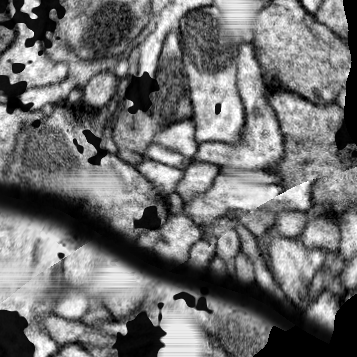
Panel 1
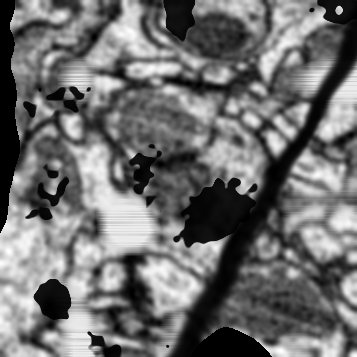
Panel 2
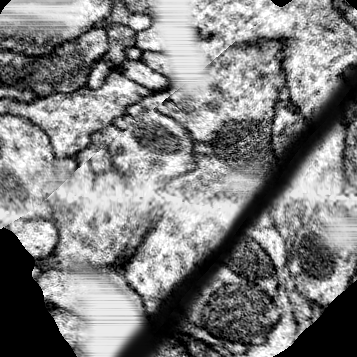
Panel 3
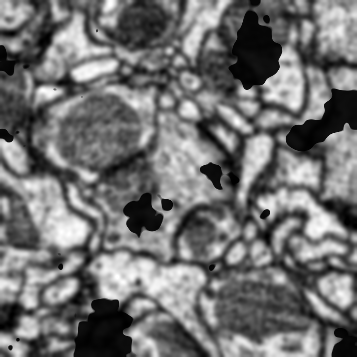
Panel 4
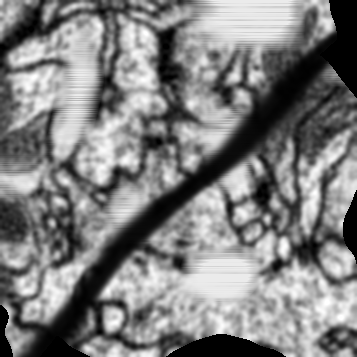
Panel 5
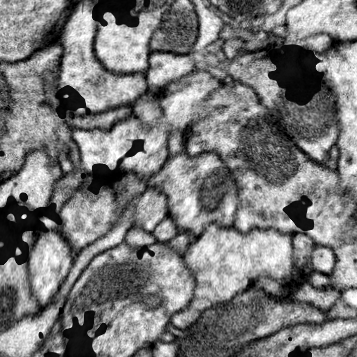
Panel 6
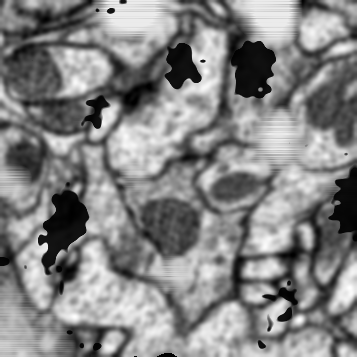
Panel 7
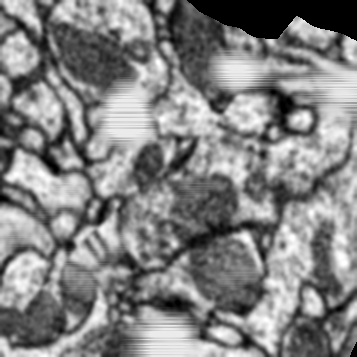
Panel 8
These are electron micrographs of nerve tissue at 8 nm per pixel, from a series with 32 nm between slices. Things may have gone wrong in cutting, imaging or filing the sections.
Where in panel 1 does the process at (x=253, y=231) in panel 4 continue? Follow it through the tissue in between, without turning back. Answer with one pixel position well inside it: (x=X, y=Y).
(x=228, y=243)

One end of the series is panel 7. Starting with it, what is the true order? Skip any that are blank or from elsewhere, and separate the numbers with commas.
7, 3, 5, 6, 8, 1, 2, 4

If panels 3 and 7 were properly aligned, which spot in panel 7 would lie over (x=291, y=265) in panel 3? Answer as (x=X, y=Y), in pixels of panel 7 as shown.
(x=37, y=140)

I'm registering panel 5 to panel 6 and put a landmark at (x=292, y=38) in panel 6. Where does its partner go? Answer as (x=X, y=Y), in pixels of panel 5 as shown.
(x=70, y=269)

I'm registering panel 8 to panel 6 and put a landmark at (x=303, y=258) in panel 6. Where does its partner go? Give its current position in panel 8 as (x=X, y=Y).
(x=280, y=116)

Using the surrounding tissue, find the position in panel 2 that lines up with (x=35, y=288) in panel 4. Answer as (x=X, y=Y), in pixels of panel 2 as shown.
(x=84, y=270)

